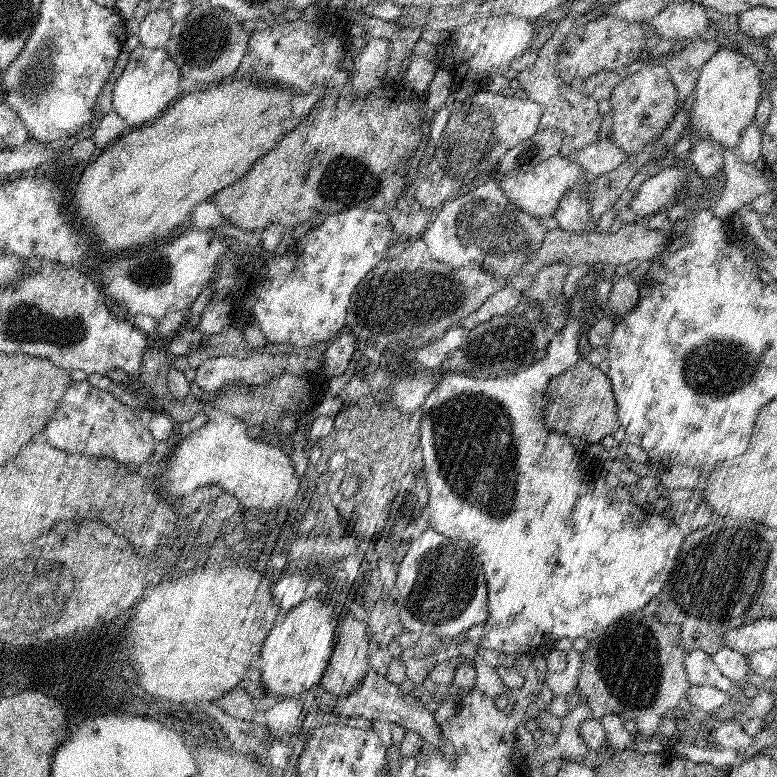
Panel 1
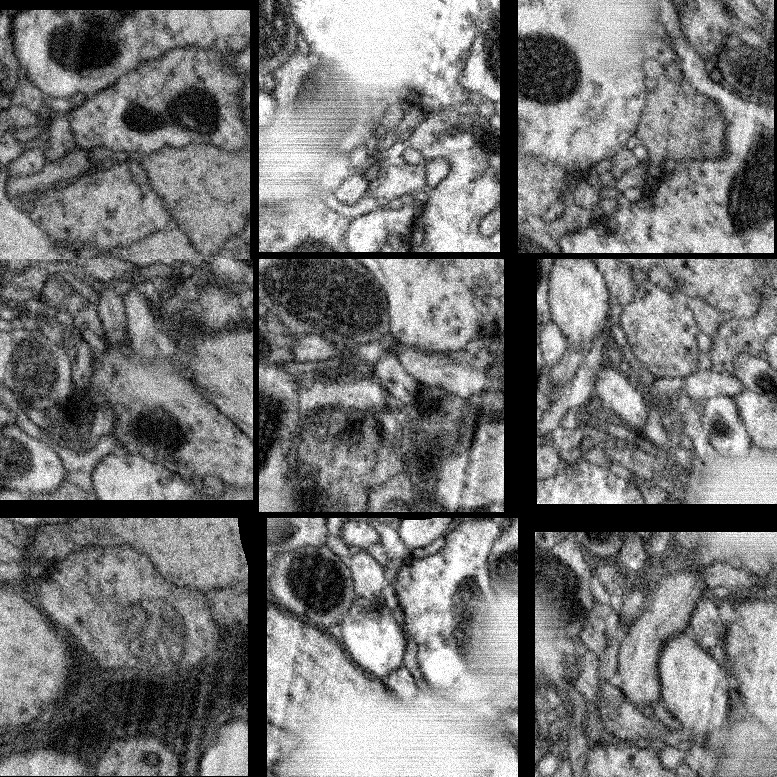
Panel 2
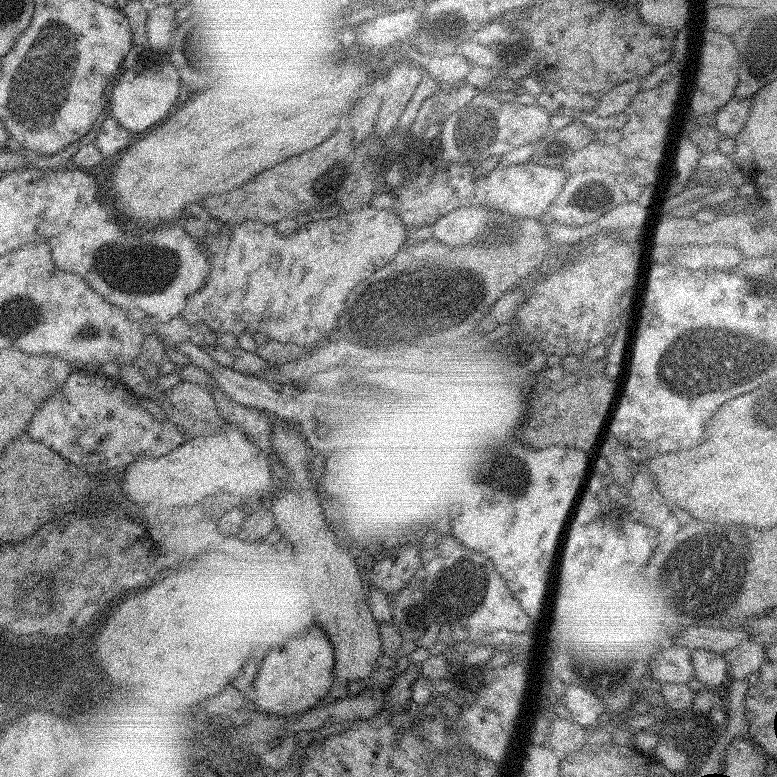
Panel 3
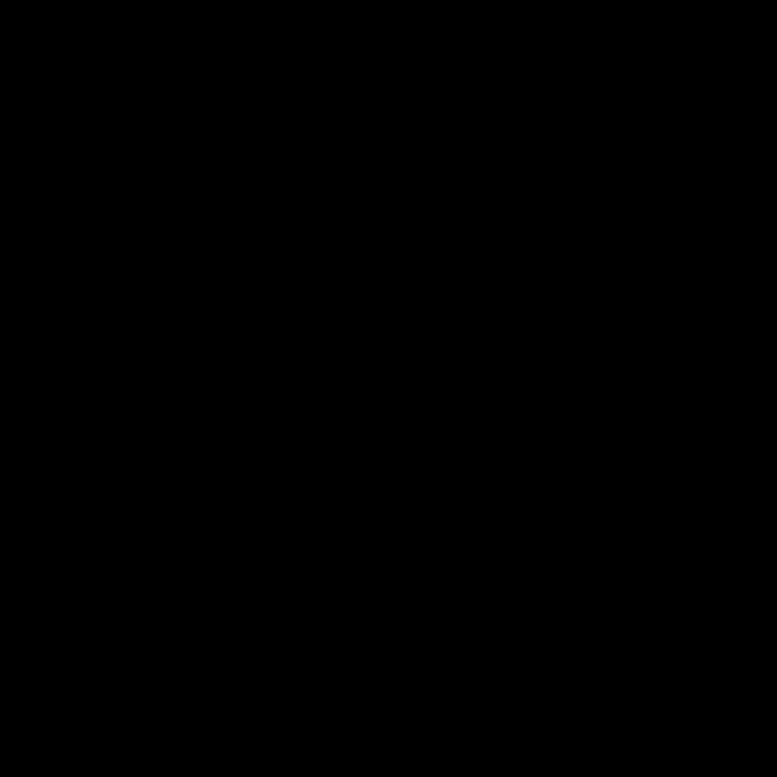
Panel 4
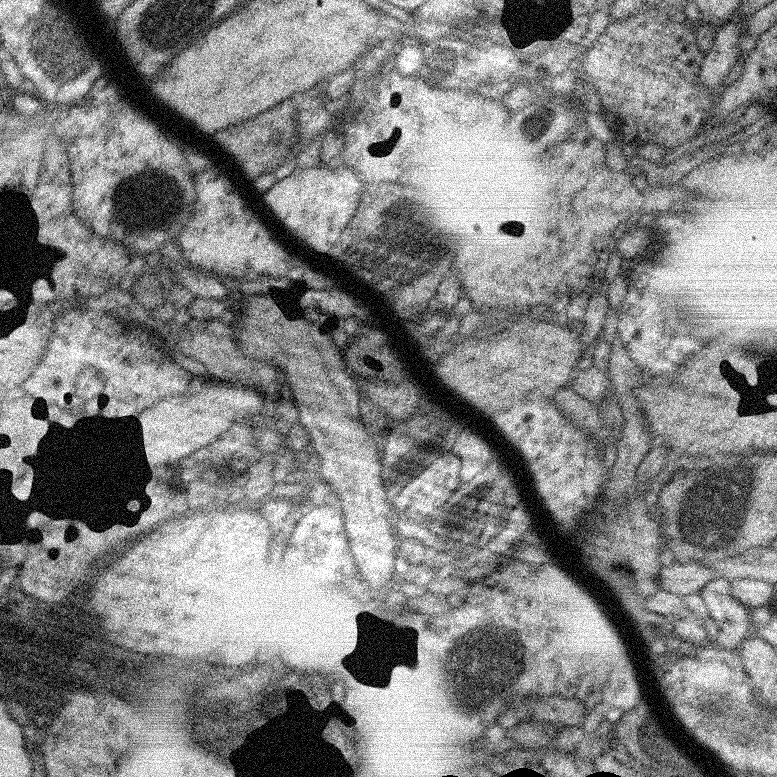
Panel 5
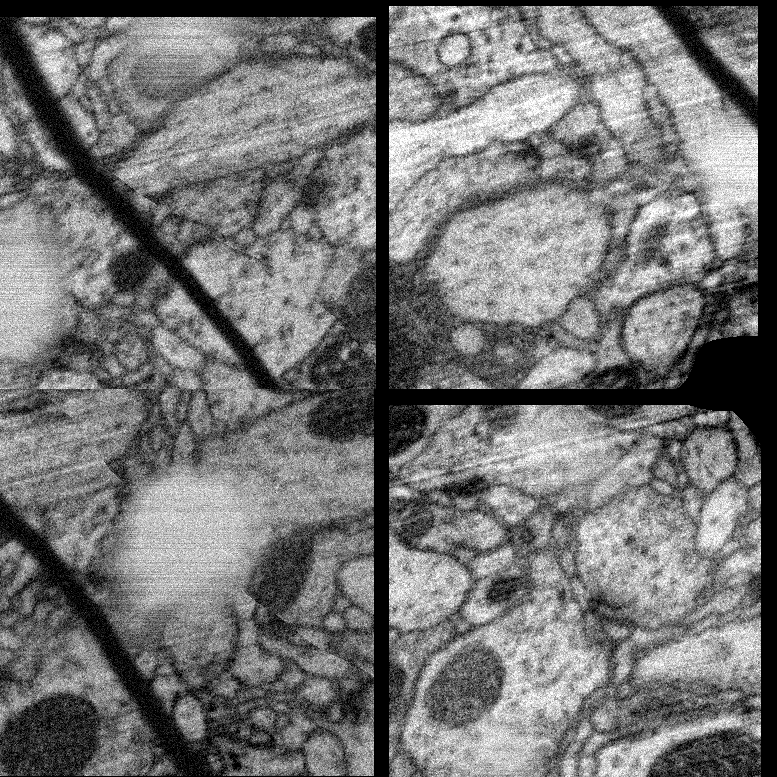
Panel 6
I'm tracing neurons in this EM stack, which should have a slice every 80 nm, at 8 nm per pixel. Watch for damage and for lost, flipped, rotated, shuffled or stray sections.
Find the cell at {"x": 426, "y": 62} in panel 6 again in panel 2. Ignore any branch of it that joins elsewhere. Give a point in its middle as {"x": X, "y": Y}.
{"x": 116, "y": 208}

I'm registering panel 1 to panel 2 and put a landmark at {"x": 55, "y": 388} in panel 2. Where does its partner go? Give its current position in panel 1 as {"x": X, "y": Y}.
{"x": 442, "y": 150}

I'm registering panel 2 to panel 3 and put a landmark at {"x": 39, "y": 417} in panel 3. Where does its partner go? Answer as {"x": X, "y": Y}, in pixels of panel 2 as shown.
{"x": 171, "y": 205}

